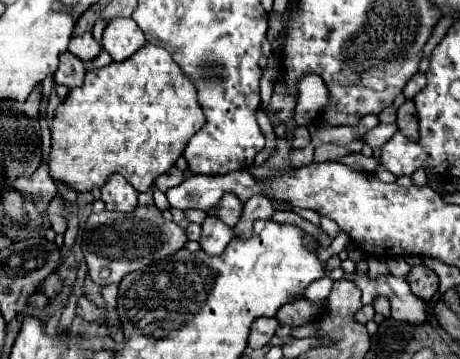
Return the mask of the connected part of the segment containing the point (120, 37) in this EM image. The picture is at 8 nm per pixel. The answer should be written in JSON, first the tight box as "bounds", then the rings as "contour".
{"bounds":[103,19,145,61],"contour":[[[111,19],[103,31],[103,49],[113,61],[125,61],[145,43],[145,35],[133,19]]]}

